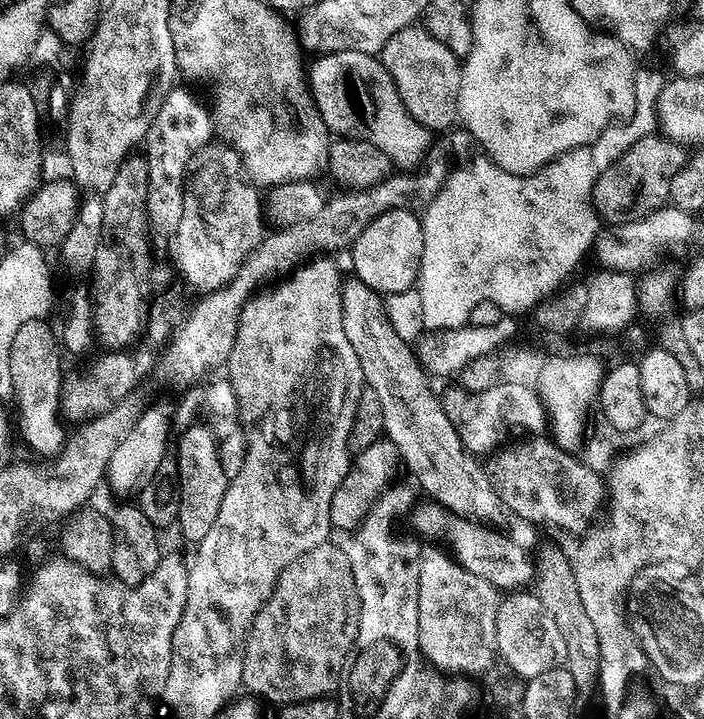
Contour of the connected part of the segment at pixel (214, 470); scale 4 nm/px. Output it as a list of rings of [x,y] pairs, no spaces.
[[[195,422],[179,433],[180,441],[175,441],[176,478],[174,489],[177,502],[175,527],[191,542],[206,538],[214,518],[218,518],[218,509],[222,507],[222,498],[228,489],[229,480],[222,474],[222,462],[218,462],[218,437],[210,431],[207,423]]]

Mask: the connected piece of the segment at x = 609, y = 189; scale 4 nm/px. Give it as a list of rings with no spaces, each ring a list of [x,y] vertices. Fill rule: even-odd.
[[[653,134],[634,142],[634,146],[630,146],[630,150],[598,178],[594,203],[601,221],[608,226],[629,223],[667,205],[670,182],[674,182],[674,174],[682,170],[685,159],[685,145],[669,140],[663,134]]]

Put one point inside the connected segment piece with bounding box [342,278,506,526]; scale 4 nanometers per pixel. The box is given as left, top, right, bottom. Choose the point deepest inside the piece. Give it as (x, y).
(414, 418)

